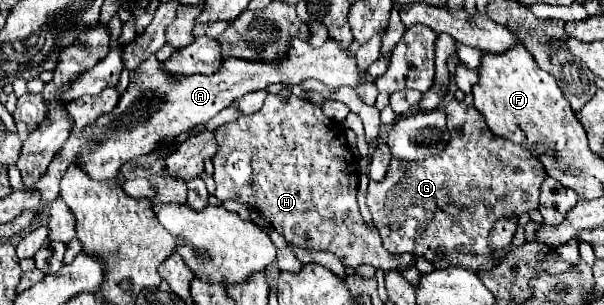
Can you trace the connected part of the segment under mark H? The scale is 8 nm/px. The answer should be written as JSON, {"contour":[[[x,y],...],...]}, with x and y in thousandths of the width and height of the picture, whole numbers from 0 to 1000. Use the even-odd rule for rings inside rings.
{"contour":[[[444,308],[437,348],[411,380],[394,387],[391,400],[358,420],[361,498],[354,531],[354,590],[358,590],[358,649],[361,656],[391,656],[397,669],[414,669],[440,702],[454,754],[464,761],[477,800],[503,820],[540,820],[550,826],[570,872],[616,866],[636,898],[642,885],[662,885],[685,872],[682,833],[652,839],[636,820],[626,761],[613,761],[603,734],[593,662],[593,518],[573,466],[570,413],[543,387],[530,348],[490,321],[490,315],[457,315]]]}

